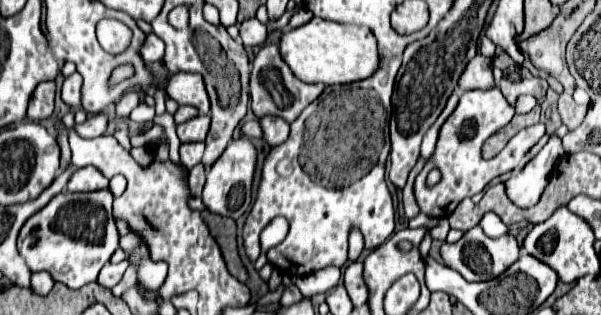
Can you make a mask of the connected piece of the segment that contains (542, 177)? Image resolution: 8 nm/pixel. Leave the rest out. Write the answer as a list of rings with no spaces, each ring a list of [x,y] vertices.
[[[552,136],[550,142],[518,174],[514,174],[504,182],[506,196],[518,208],[524,210],[538,204],[558,158],[564,154],[564,150],[558,148],[560,148],[560,138]]]

